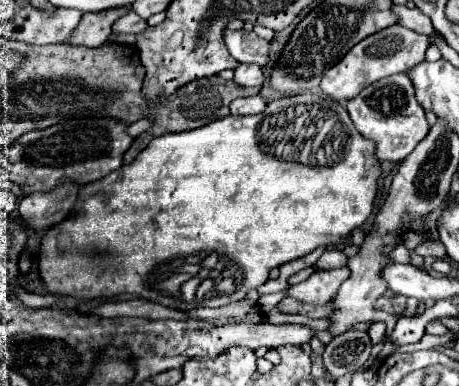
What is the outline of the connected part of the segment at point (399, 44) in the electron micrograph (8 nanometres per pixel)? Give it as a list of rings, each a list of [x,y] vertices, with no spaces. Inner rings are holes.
[[[394,24],[386,30],[376,32],[374,36],[368,36],[366,40],[358,42],[336,66],[332,66],[322,76],[320,88],[332,100],[338,100],[340,104],[344,104],[346,100],[356,98],[372,82],[386,78],[386,76],[392,76],[392,74],[398,74],[398,72],[406,72],[410,66],[422,62],[426,48],[428,48],[428,36],[416,34],[400,24]]]

